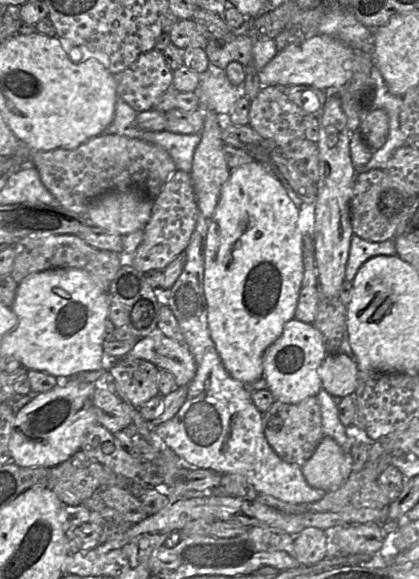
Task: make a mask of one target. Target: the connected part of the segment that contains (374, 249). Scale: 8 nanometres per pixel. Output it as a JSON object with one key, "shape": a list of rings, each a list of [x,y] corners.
{"shape":[[[353,234],[346,266],[345,280],[353,282],[359,268],[375,256],[396,256],[394,239],[383,242],[369,242]]]}

